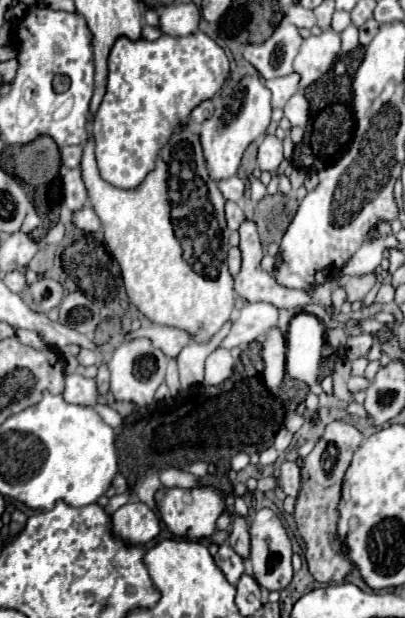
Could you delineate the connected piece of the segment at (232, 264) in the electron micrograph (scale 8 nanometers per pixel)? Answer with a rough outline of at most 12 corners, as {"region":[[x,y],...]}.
{"region":[[231,247],[227,261],[235,277],[241,267],[241,251]]}

